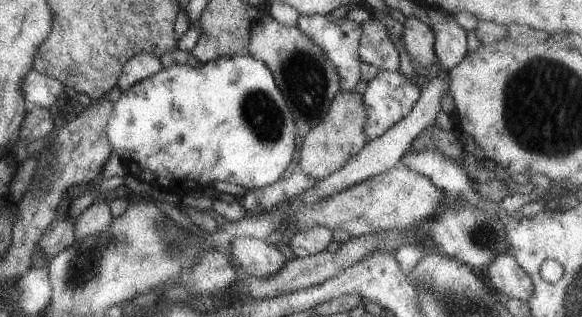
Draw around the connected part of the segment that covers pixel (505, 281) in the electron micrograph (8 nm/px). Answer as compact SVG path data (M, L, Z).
M512 254L496 256L489 263L487 272L486 275L492 281L496 292L522 301L527 301L532 295L533 281L518 265Z

